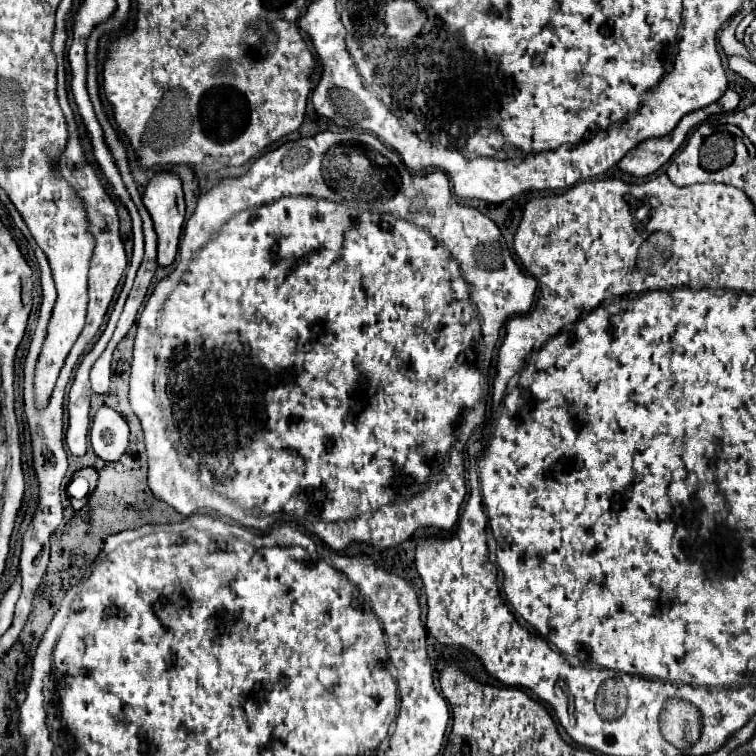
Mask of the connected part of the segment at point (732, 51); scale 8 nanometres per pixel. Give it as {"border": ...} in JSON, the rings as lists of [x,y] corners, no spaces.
{"border":[[[723,29],[721,37],[719,37],[719,43],[721,43],[721,47],[723,47],[723,51],[725,51],[727,57],[733,57],[733,55],[749,57],[749,51],[755,49],[753,43],[739,41],[737,35],[735,35],[735,29]]]}

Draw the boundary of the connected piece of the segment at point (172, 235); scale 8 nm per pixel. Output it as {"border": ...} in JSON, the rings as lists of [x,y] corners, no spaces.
{"border":[[[157,173],[149,181],[149,185],[143,193],[143,203],[153,219],[153,229],[157,233],[157,263],[159,263],[159,267],[169,267],[175,261],[179,235],[181,235],[183,219],[185,219],[185,199],[183,199],[183,189],[181,189],[179,177],[173,173]]]}

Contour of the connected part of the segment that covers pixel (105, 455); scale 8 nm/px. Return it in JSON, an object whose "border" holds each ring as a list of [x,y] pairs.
{"border":[[[101,407],[91,423],[91,447],[103,461],[117,461],[129,441],[129,427],[123,417],[111,407]]]}

